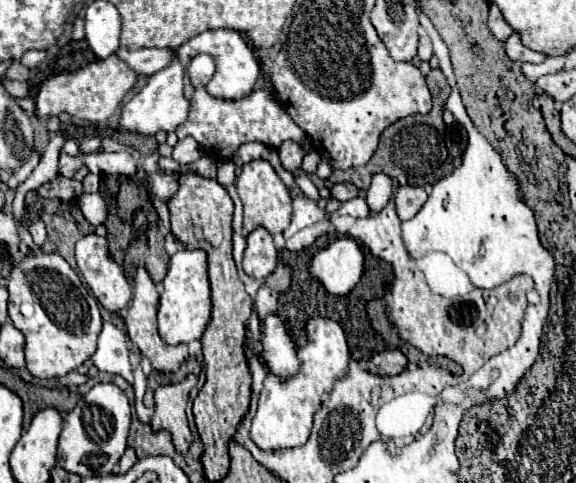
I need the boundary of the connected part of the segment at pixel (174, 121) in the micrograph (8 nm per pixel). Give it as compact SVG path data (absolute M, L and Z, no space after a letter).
M175 58L167 68L149 76L147 84L123 106L119 126L123 132L137 132L155 136L157 132L175 132L179 124L187 120L189 102L183 98L183 66Z

